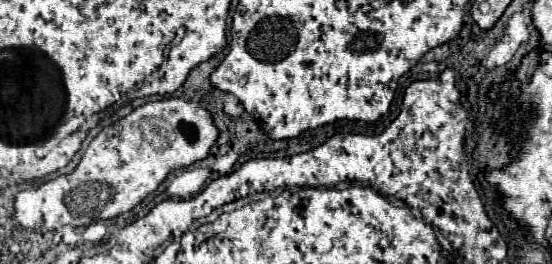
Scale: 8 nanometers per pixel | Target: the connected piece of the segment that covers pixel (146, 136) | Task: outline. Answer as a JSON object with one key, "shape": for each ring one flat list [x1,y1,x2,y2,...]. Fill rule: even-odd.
{"shape":[[178,97,146,103,134,109,124,119,120,119,120,125,122,129,118,133,108,135,108,129,104,129,96,139,92,139,86,153,82,155,82,161,72,173,60,175,52,181,42,183,38,189,26,189,16,195,16,219,22,227,34,229,38,233,52,231,64,225,86,227,96,219,112,219,126,211,132,211,148,193,152,193,168,177,168,173,202,161,208,155,214,141,218,139,218,127,212,119,212,113,196,101]]}

